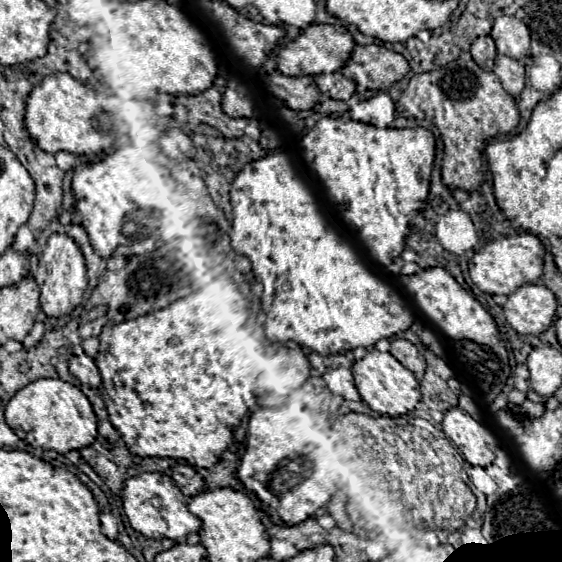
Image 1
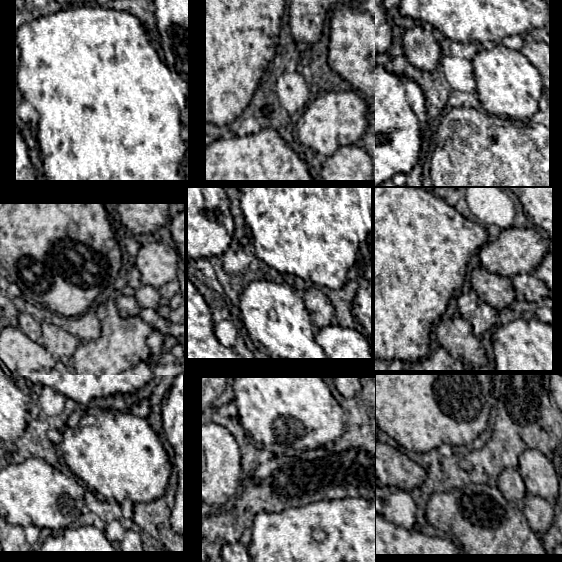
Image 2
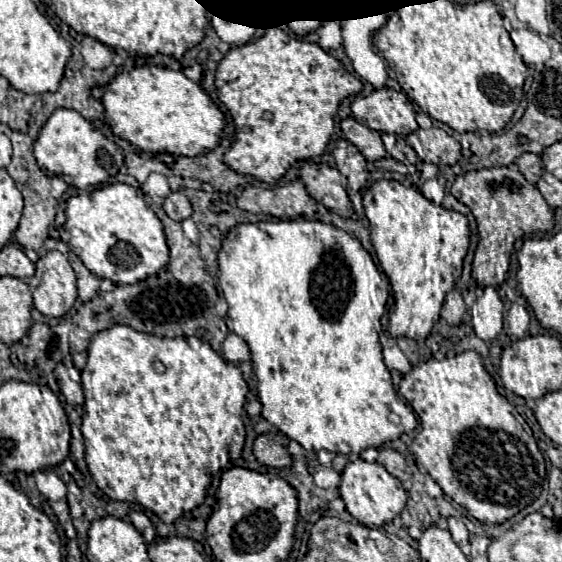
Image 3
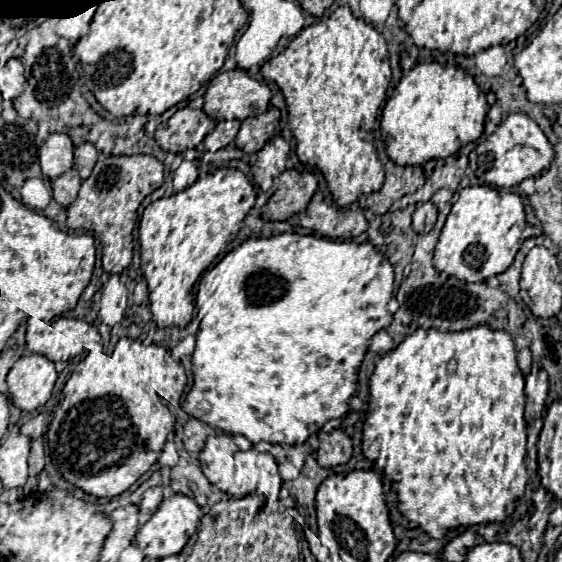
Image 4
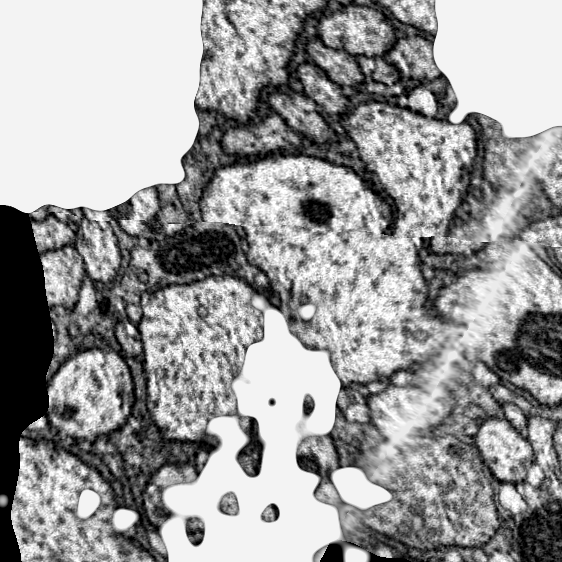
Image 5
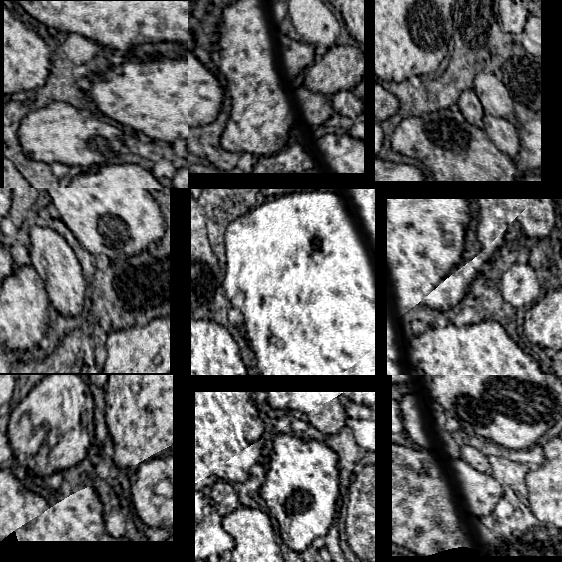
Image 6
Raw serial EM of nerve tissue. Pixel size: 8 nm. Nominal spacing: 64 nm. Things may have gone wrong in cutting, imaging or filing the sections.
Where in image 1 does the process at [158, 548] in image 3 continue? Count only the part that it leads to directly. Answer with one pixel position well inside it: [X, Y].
[235, 541]

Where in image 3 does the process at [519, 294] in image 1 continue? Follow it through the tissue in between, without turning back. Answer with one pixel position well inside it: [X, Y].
[561, 418]

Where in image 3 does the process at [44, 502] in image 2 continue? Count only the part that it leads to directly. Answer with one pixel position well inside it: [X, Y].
[71, 146]

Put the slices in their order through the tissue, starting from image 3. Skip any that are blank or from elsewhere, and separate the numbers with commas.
3, 4, 5, 1, 6, 2

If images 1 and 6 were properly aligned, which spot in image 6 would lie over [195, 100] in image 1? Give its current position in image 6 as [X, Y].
[198, 131]

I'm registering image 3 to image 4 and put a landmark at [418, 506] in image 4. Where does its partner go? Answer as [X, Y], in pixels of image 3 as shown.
[184, 495]

